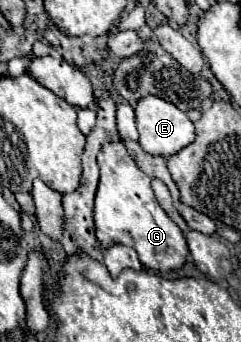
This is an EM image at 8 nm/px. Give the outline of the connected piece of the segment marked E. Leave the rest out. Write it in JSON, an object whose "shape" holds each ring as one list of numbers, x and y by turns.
{"shape":[[148,95,136,103,136,127,140,133,138,143,150,155,170,157,194,141,194,123,188,119,188,115,176,105,170,105,154,95]]}

